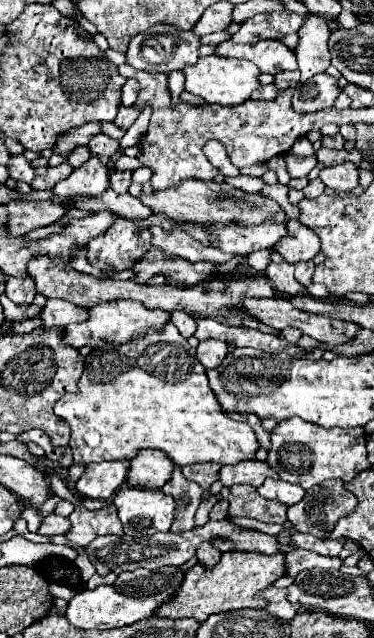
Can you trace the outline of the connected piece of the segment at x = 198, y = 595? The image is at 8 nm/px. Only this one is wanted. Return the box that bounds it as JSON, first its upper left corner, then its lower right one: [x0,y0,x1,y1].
[158,550,286,622]

